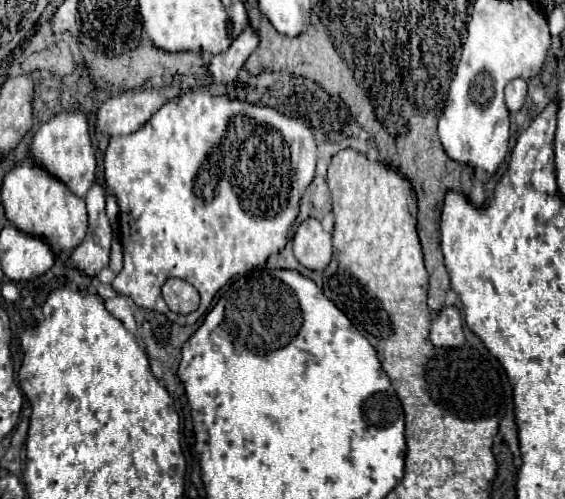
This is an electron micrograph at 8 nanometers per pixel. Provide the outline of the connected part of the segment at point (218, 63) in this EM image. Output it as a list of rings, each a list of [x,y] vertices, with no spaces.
[[[246,24],[246,28],[232,40],[230,48],[226,52],[220,52],[210,58],[206,70],[210,72],[210,78],[216,84],[230,84],[234,82],[238,70],[244,66],[252,50],[258,46],[258,32],[252,28],[252,24]]]

